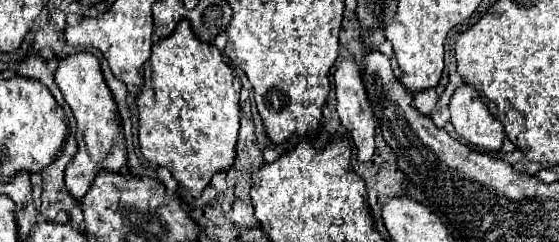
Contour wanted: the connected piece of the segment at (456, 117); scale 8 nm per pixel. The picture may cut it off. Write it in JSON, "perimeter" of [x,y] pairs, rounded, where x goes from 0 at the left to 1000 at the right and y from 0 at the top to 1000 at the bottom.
{"perimeter":[[[826,351],[805,409],[805,500],[816,550],[844,607],[891,624],[902,583],[898,508],[877,467],[855,376]]]}

